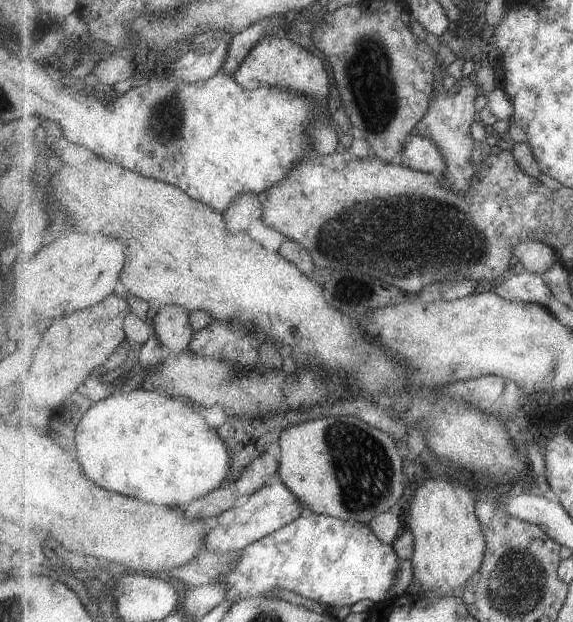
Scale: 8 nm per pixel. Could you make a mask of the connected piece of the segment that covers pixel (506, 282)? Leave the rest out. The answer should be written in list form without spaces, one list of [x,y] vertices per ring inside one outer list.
[[[528,270],[517,275],[508,275],[494,283],[492,292],[505,299],[547,307],[552,297],[555,298],[553,289],[545,278]]]

